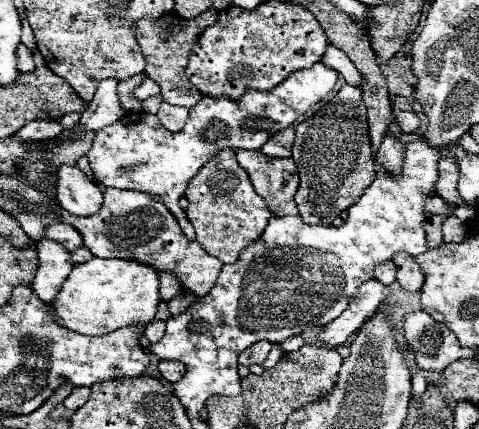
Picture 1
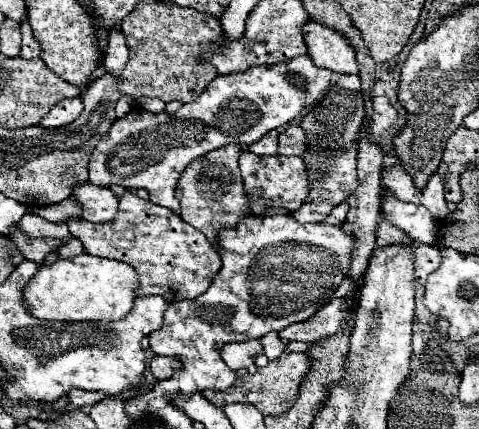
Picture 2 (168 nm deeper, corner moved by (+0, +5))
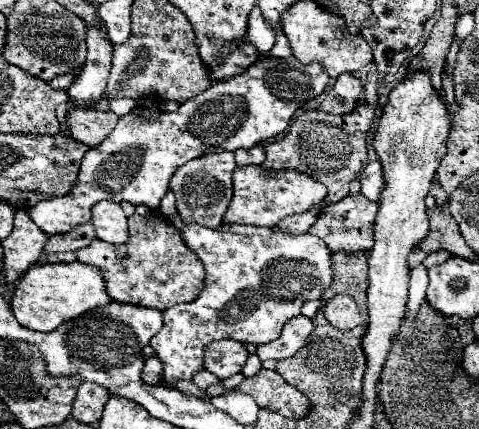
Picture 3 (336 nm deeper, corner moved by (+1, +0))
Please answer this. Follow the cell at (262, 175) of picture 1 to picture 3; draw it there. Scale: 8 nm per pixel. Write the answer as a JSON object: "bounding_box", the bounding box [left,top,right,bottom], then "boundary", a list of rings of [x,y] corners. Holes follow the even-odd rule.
{"bounding_box":[224,165,328,227],"boundary":[[[260,165],[236,167],[234,169],[234,195],[228,211],[224,213],[224,223],[240,223],[240,225],[256,225],[256,227],[274,227],[284,217],[304,213],[326,197],[328,189],[312,179],[308,173],[284,169],[284,171],[268,171]]]}

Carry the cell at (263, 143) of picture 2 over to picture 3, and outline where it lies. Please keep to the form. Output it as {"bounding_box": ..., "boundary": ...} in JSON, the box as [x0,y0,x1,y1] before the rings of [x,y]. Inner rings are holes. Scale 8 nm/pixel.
{"bounding_box":[236,145,264,165],"boundary":[[[254,145],[250,149],[236,149],[236,163],[242,165],[262,165],[264,163],[264,147],[262,145]]]}

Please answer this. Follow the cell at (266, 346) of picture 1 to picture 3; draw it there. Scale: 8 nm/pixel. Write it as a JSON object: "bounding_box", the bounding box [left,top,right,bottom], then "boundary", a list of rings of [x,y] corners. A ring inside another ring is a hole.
{"bounding_box":[204,339,248,379],"boundary":[[[232,339],[210,343],[204,355],[206,355],[206,365],[204,365],[206,371],[214,373],[220,379],[228,379],[240,373],[248,359],[246,347],[240,341],[232,341]]]}

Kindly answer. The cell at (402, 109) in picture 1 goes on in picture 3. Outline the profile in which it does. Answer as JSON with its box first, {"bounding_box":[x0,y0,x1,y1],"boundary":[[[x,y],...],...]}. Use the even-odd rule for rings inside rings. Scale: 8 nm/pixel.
{"bounding_box":[266,105,376,205],"boundary":[[[358,105],[352,113],[338,117],[318,111],[304,111],[294,115],[288,131],[276,139],[266,143],[266,169],[298,169],[312,175],[316,181],[328,187],[326,205],[340,201],[348,195],[348,185],[356,179],[368,161],[368,133],[376,121],[376,107],[374,105]]]}

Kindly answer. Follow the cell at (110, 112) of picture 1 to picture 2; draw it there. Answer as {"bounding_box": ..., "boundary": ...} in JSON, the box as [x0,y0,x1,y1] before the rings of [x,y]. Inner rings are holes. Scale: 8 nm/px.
{"bounding_box":[103,26,129,74],"boundary":[[[113,26],[113,30],[115,32],[109,34],[109,48],[107,48],[103,66],[113,74],[121,74],[121,70],[129,58],[129,48],[125,44],[125,36],[121,34],[121,28]]]}

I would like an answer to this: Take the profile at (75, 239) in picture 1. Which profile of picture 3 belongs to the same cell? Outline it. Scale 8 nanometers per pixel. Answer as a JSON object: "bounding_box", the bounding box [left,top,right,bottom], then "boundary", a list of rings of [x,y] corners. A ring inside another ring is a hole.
{"bounding_box":[2,209,48,283],"boundary":[[[20,209],[14,217],[14,231],[10,237],[2,241],[4,247],[4,275],[6,281],[12,283],[20,273],[28,271],[42,253],[44,243],[48,241],[48,233],[36,227],[28,215],[28,211]]]}

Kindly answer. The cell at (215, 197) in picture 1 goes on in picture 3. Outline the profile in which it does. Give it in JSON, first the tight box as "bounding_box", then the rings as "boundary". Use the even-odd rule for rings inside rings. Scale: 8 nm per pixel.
{"bounding_box":[170,151,236,227],"boundary":[[[220,151],[220,153],[208,153],[202,157],[196,157],[188,163],[184,163],[174,177],[170,179],[170,189],[176,195],[178,215],[182,223],[196,223],[204,227],[220,227],[224,211],[230,205],[232,199],[232,171],[236,169],[234,153],[232,151]]]}

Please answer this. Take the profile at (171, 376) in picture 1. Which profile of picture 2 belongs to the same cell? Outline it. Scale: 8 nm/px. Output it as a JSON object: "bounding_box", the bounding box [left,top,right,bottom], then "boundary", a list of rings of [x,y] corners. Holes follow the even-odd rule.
{"bounding_box":[149,356,181,380],"boundary":[[[155,356],[151,360],[149,368],[151,368],[151,372],[153,372],[153,376],[157,380],[167,380],[173,372],[177,372],[181,368],[181,364],[177,360],[173,360],[173,358],[167,358],[167,356]]]}

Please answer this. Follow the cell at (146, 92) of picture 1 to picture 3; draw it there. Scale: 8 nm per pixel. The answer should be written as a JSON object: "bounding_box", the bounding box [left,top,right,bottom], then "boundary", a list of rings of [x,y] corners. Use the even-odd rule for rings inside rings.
{"bounding_box":[66,109,118,147],"boundary":[[[70,109],[66,113],[66,125],[74,139],[94,147],[100,145],[108,133],[116,127],[118,115],[112,111],[86,111],[86,109]]]}

